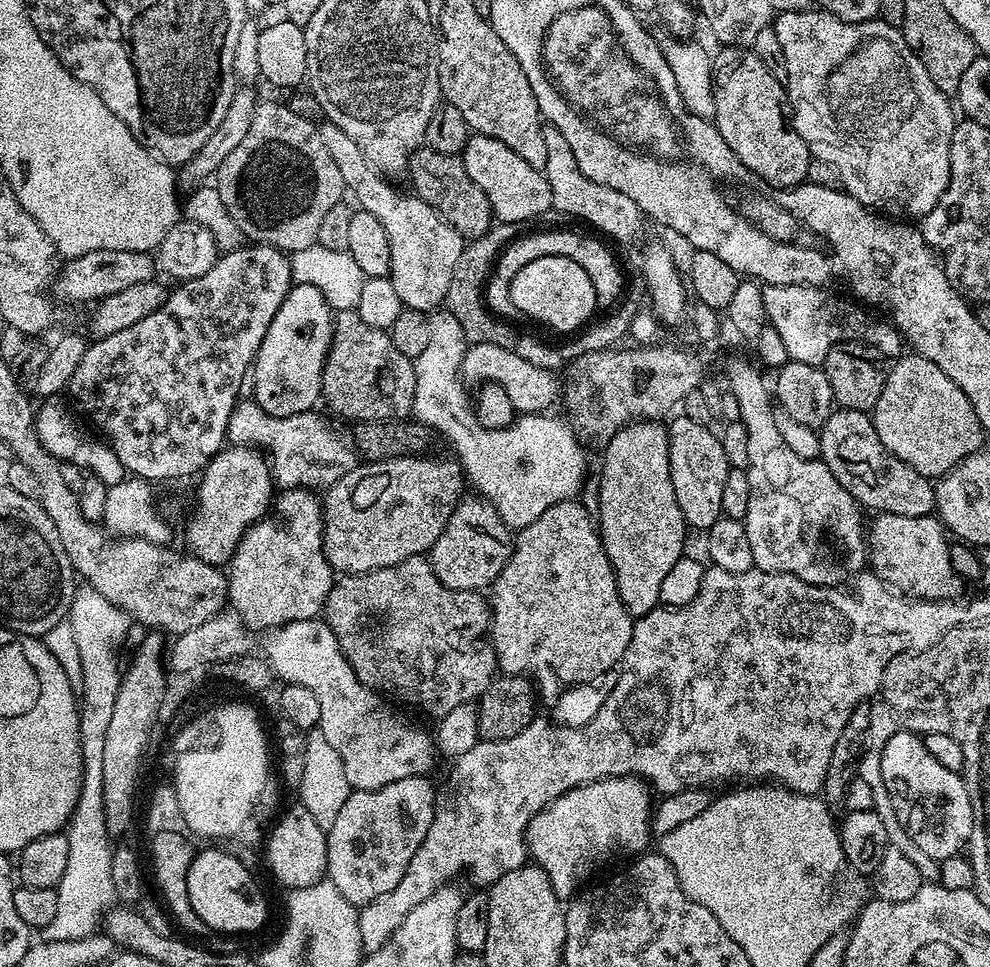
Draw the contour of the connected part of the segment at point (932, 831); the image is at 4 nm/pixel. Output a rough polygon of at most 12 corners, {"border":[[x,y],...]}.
{"border":[[892,732],[887,782],[904,787],[906,825],[939,862],[972,833],[964,777],[923,739]]}

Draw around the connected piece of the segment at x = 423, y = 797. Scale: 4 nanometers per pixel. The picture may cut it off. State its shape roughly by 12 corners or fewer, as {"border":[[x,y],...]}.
{"border":[[428,776],[349,791],[326,876],[355,906],[402,882],[434,822]]}

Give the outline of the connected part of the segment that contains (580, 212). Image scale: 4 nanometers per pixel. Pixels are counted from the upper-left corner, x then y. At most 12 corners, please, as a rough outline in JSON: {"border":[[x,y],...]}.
{"border":[[545,127],[552,208],[609,241],[646,217],[626,194],[586,178],[566,138]]}

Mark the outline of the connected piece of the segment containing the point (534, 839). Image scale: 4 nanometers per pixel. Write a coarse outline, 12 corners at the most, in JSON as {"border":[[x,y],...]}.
{"border":[[639,776],[571,788],[528,824],[531,863],[568,902],[596,864],[654,840]]}

